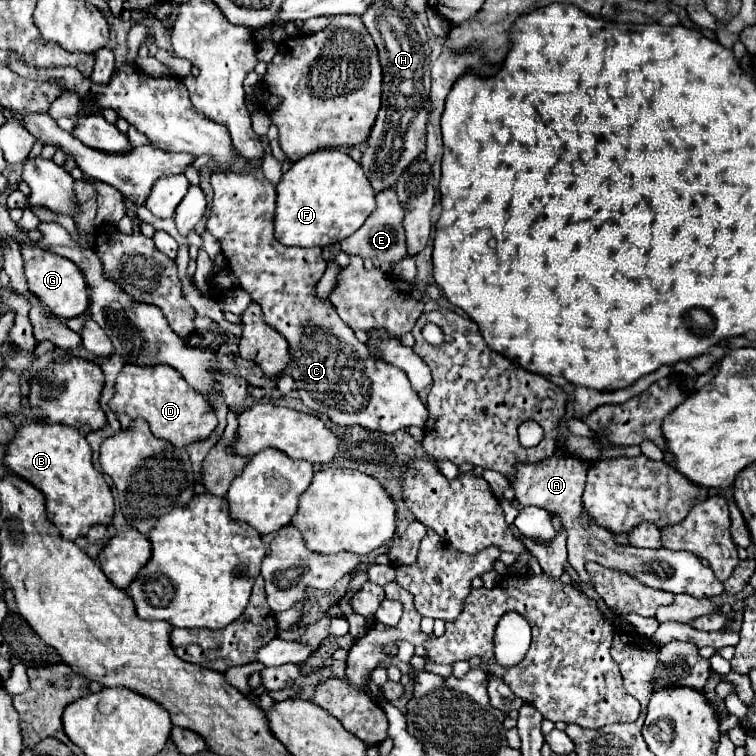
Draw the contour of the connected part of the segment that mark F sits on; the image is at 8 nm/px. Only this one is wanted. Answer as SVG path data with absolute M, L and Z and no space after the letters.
M341 150L311 152L291 164L277 184L275 238L285 246L329 246L351 236L375 210L375 192L355 160Z

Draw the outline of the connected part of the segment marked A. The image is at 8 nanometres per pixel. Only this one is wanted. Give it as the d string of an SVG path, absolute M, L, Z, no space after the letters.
M557 452L541 462L519 462L515 464L515 476L507 476L509 486L515 490L515 500L521 506L539 506L547 510L551 516L559 518L559 524L567 530L567 552L569 564L581 574L581 566L587 562L597 562L603 568L611 568L623 574L633 576L645 586L659 588L671 594L689 594L695 598L713 598L723 594L723 582L715 578L715 574L699 562L697 556L689 552L673 552L665 548L657 550L641 550L633 546L617 544L609 530L595 524L595 520L587 520L587 512L581 502L581 494L585 488L589 464L571 454Z

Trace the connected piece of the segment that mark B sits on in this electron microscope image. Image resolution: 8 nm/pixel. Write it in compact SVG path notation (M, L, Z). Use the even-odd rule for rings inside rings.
M25 424L7 442L3 464L11 474L33 484L45 496L45 510L59 534L67 540L85 538L93 524L111 524L113 494L101 472L93 468L91 448L77 428L61 424Z

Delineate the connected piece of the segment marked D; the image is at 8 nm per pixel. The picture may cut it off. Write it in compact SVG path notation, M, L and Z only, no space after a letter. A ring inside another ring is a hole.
M125 364L115 380L115 394L109 400L109 408L117 414L123 426L127 426L127 416L131 420L135 418L147 420L155 436L169 440L177 448L185 448L195 440L207 438L217 426L215 410L205 400L205 396L195 392L183 380L183 376L179 376L179 372L175 372L175 368L167 364L157 364L157 366Z

